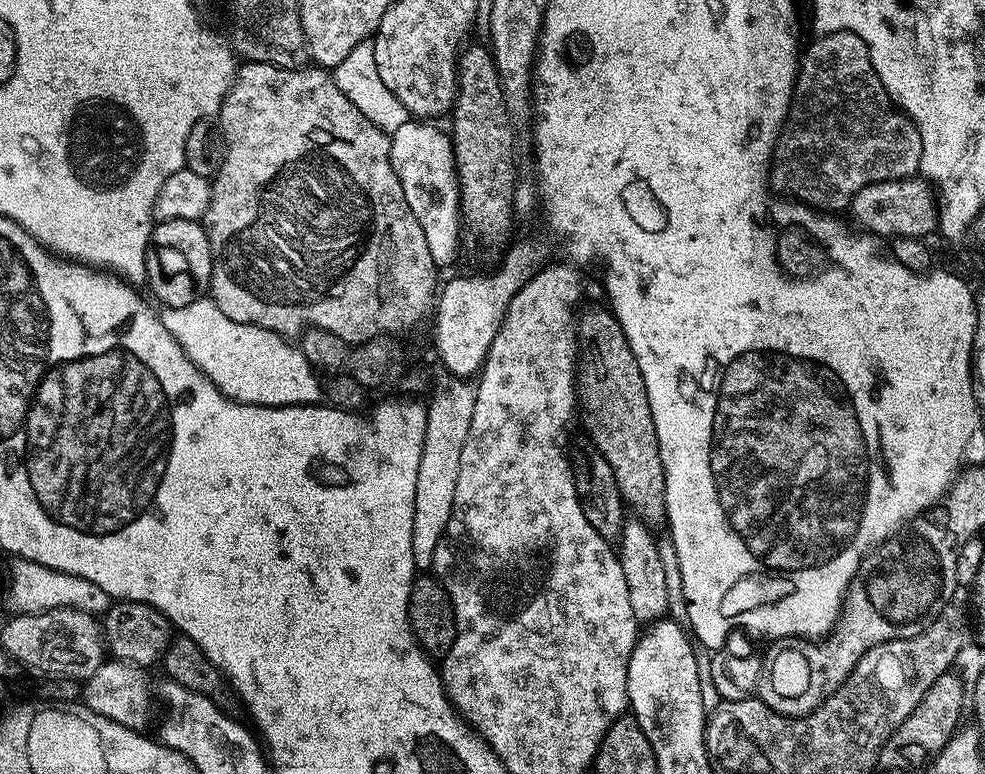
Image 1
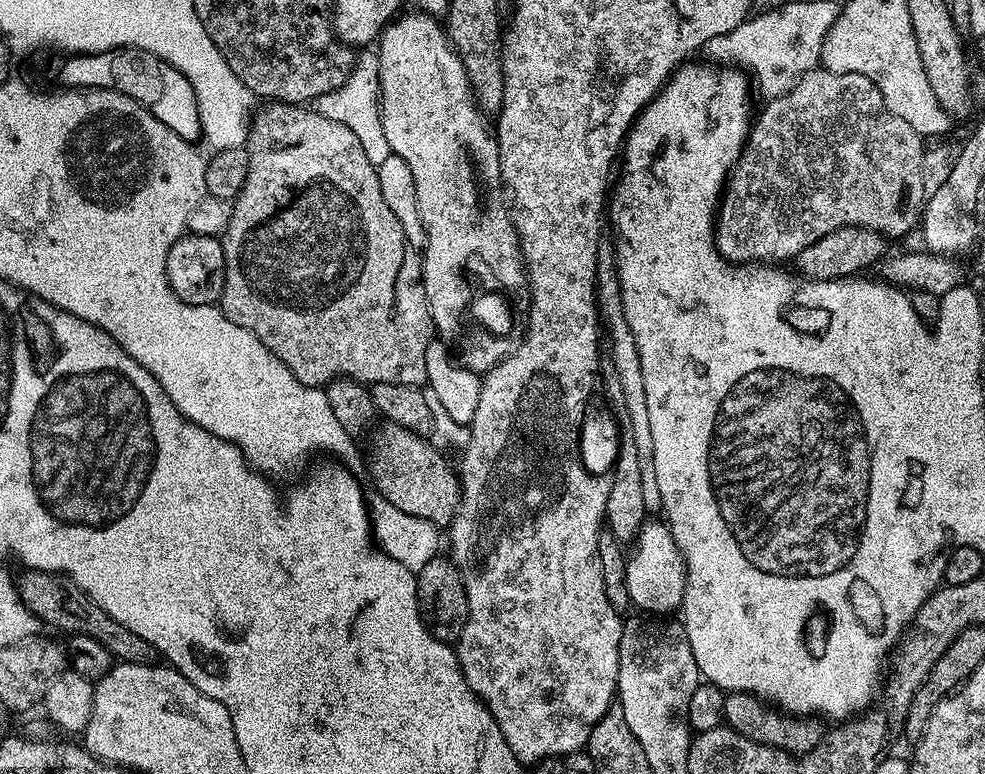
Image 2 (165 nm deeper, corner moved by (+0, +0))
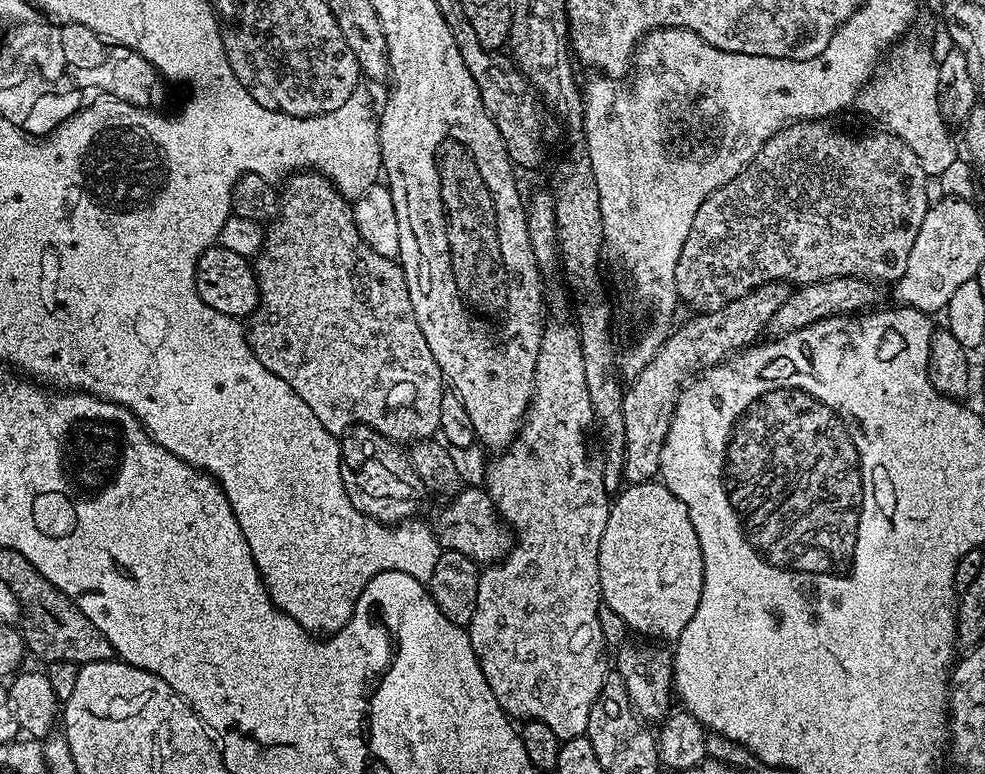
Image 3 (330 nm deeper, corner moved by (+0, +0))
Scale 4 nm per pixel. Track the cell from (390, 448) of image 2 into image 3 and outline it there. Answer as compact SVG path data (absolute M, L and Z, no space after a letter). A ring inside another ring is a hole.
M468 486L456 493L447 501L448 508L444 508L437 518L434 528L436 541L441 549L466 554L477 566L491 566L500 563L508 557L514 543L511 531L502 523L492 499L487 491L480 486Z

